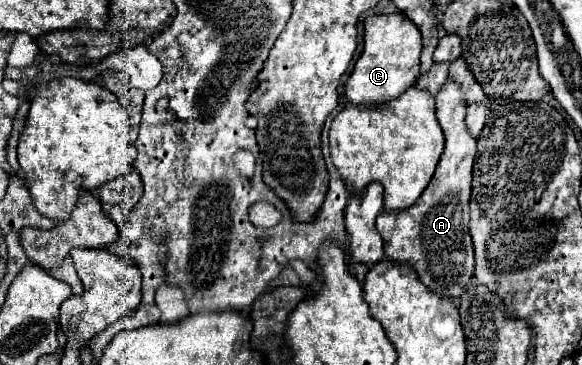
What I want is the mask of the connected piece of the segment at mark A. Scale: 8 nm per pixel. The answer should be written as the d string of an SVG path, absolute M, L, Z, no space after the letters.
M447 80L437 94L437 120L447 144L429 186L413 206L405 210L381 210L377 216L377 230L385 242L385 256L393 262L409 262L427 288L447 298L459 298L461 292L465 292L475 266L469 234L469 198L477 138L469 134L465 116L467 100L459 84Z

